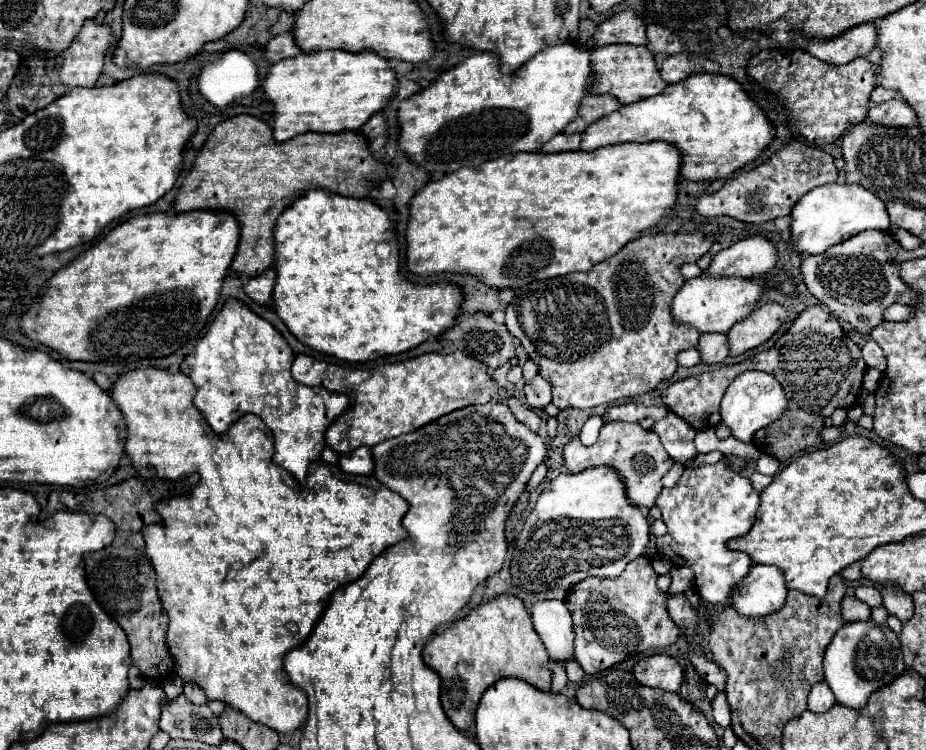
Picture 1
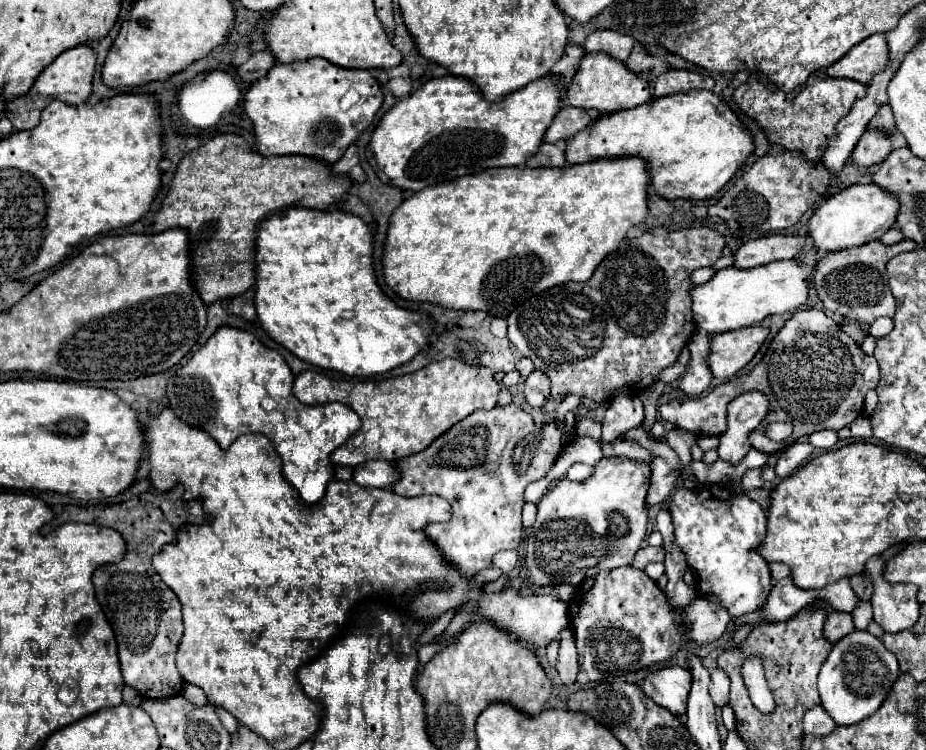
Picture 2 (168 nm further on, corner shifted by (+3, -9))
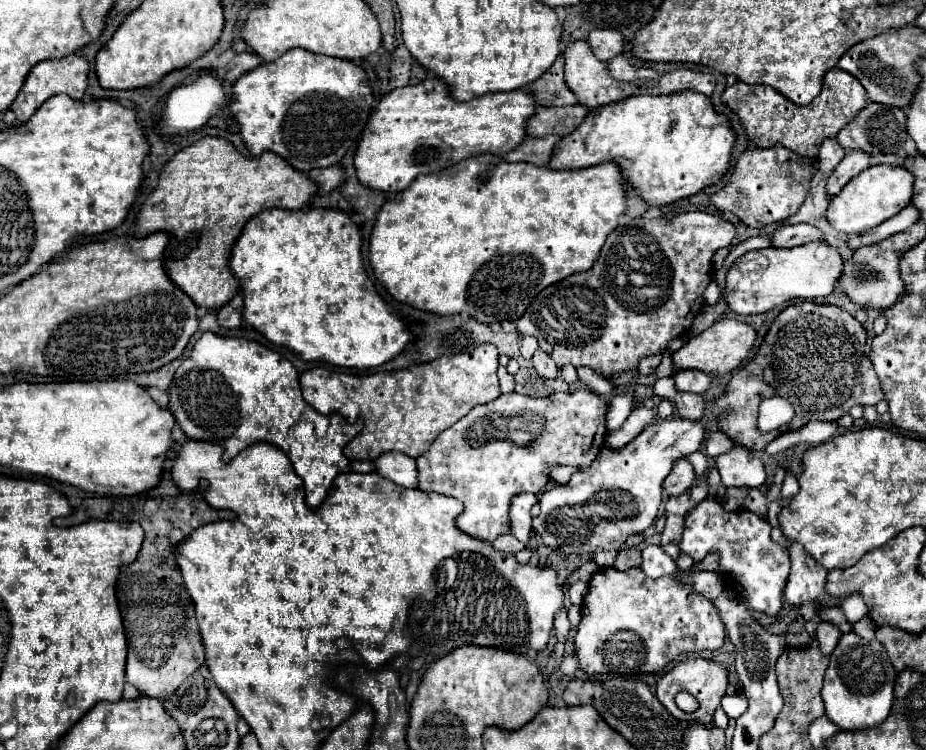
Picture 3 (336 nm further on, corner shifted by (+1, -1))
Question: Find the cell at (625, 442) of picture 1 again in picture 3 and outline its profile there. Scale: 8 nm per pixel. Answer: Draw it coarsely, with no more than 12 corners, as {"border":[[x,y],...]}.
{"border":[[687,459],[675,463],[663,483],[669,495],[681,495],[697,481]]}

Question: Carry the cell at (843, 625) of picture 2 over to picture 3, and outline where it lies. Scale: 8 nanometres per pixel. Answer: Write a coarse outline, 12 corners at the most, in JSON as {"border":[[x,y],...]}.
{"border":[[831,623],[817,627],[815,639],[825,655],[833,653],[839,629]]}

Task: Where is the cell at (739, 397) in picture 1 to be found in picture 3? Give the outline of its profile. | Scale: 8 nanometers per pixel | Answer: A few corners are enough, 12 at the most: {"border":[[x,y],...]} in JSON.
{"border":[[735,445],[717,461],[727,487],[761,487],[765,469]]}

